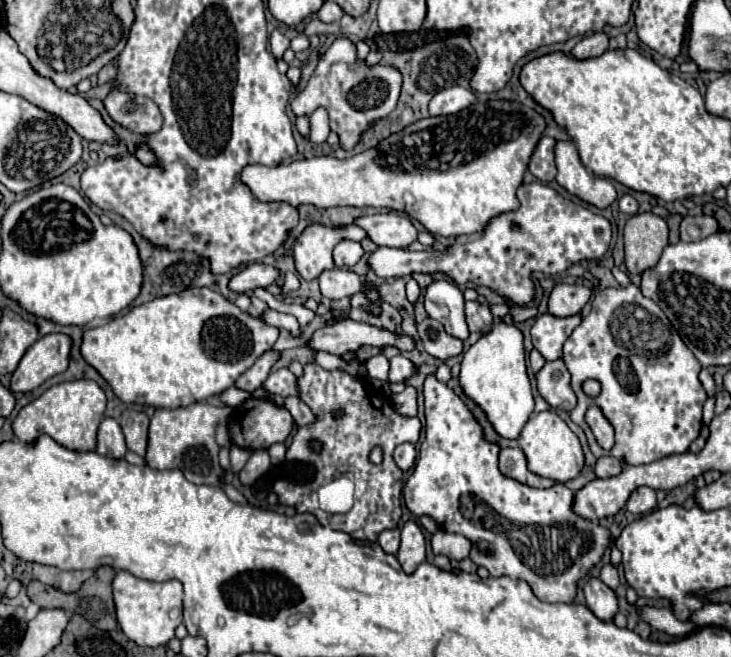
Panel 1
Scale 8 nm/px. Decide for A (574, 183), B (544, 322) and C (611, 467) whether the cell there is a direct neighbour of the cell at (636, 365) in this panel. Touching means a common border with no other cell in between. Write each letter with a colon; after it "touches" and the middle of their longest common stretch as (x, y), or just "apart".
A: apart
B: touches (568, 337)
C: touches (612, 456)

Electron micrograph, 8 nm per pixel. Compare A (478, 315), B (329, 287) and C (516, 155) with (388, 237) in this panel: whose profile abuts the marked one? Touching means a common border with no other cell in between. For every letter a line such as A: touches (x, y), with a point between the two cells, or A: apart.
A: apart
B: apart
C: touches (394, 211)

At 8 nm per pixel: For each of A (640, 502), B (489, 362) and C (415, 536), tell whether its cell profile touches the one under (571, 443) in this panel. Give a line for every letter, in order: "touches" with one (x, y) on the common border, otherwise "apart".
A: apart
B: touches (524, 425)
C: apart

